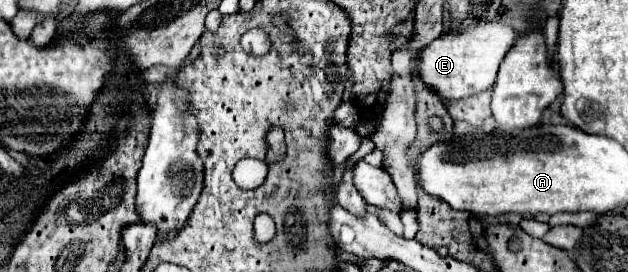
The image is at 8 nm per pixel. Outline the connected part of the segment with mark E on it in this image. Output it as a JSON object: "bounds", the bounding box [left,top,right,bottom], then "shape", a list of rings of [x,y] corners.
{"bounds":[415,22,519,98],"shape":[[[477,22],[471,26],[463,26],[463,30],[445,32],[429,46],[425,46],[419,52],[419,64],[415,72],[425,82],[425,86],[433,88],[441,98],[467,98],[489,90],[495,84],[499,64],[517,38],[519,34],[515,30],[499,22]]]}

